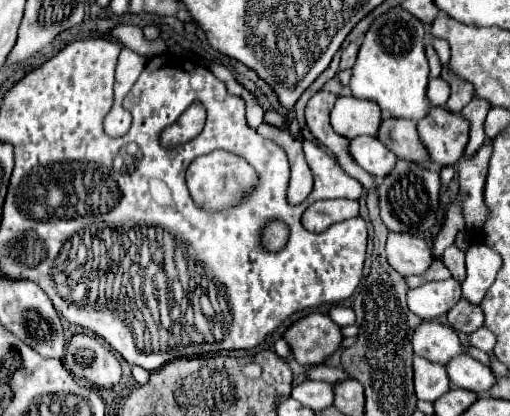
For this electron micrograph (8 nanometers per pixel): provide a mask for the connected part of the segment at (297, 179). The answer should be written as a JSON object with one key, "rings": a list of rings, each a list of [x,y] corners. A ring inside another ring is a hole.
{"rings":[[[261,123],[257,127],[257,131],[263,137],[273,139],[277,145],[281,145],[285,149],[289,163],[291,163],[291,181],[289,181],[289,189],[287,189],[287,203],[289,205],[303,203],[307,199],[307,195],[311,193],[313,175],[311,175],[311,169],[305,161],[301,141],[297,141],[287,129],[279,129],[279,127],[269,125],[269,123]]]}

